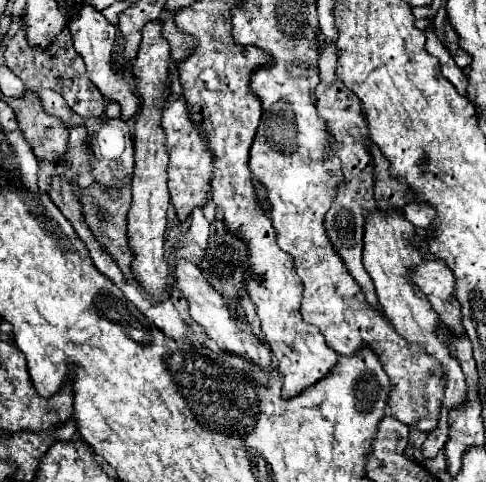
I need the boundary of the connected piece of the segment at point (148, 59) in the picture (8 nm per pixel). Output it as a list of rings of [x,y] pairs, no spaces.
[[[149,22],[143,28],[143,40],[139,46],[137,60],[133,64],[135,94],[141,98],[141,110],[135,120],[133,144],[135,144],[135,172],[131,184],[131,210],[127,214],[127,238],[129,250],[133,254],[131,274],[145,288],[145,292],[157,302],[163,302],[171,296],[169,288],[169,268],[163,256],[165,242],[165,224],[169,208],[169,188],[167,188],[167,160],[165,150],[165,132],[161,128],[161,114],[165,108],[165,86],[167,86],[167,68],[169,68],[169,44],[161,36],[161,22]]]

